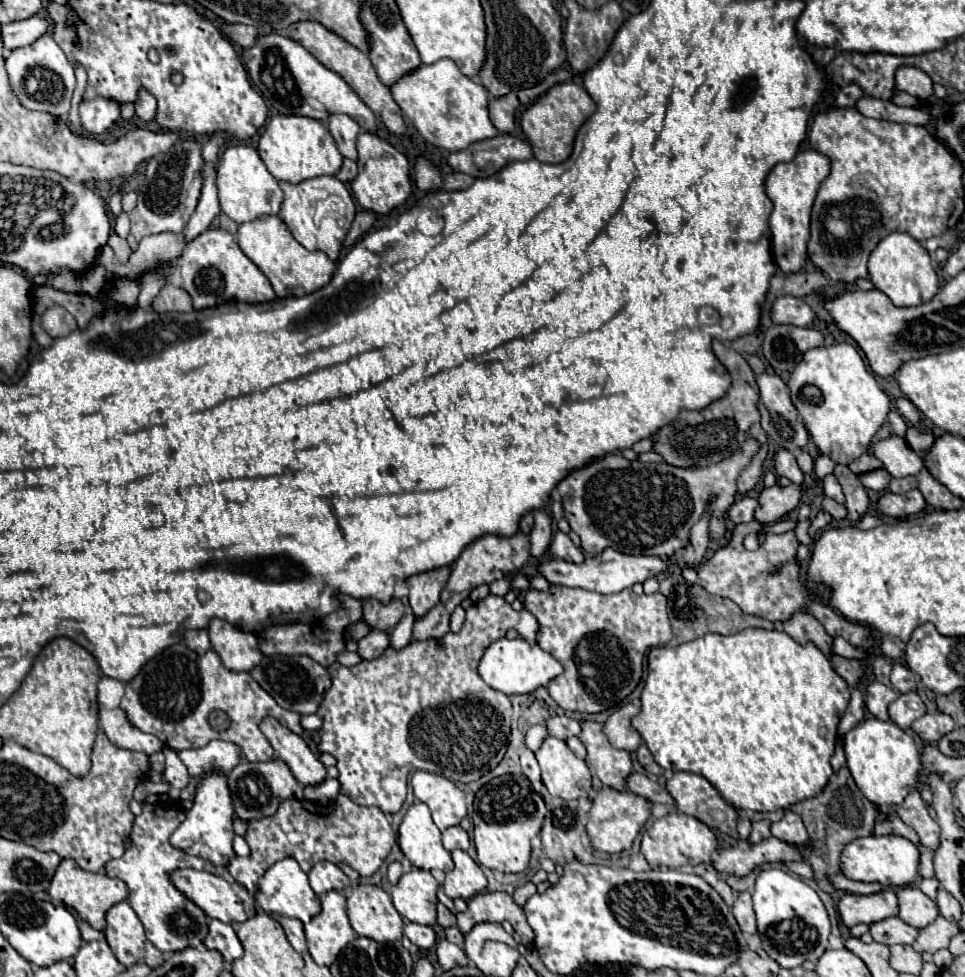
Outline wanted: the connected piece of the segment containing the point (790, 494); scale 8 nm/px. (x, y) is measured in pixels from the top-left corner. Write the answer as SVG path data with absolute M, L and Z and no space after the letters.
M778 484L772 488L764 488L758 498L760 508L756 510L756 520L760 524L778 522L782 516L790 514L800 504L802 496L804 496L804 486L796 484L790 484L786 488Z

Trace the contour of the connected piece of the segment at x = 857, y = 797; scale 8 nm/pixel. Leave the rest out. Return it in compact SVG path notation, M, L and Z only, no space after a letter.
M842 766L838 770L838 776L834 778L834 782L830 782L822 794L808 798L804 802L800 802L798 806L798 814L808 830L808 844L810 844L810 854L804 856L804 862L810 864L810 868L814 870L814 882L828 894L834 894L836 888L830 882L830 876L836 876L842 872L840 866L840 854L844 850L844 846L856 838L862 836L870 836L874 830L874 822L878 816L878 808L868 802L864 798L864 794L858 790L858 786L854 784L850 772L846 766Z

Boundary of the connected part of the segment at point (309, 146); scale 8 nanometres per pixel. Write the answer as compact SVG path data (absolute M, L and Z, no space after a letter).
M272 116L258 142L258 154L276 180L298 184L316 176L336 176L344 156L338 152L328 126L302 116Z

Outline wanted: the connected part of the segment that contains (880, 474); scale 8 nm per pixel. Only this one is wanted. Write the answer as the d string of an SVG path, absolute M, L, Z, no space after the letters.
M886 470L862 472L862 474L858 474L858 478L860 478L860 482L862 482L866 488L870 488L870 490L874 490L874 492L886 492L888 482L890 482L890 474L888 474Z

